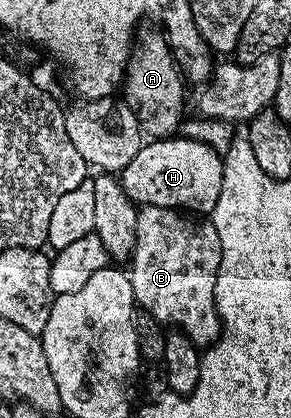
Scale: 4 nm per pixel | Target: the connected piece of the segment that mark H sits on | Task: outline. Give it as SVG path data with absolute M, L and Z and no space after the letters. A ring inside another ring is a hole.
M152 138L125 165L121 182L130 202L144 207L173 207L187 213L210 213L221 197L223 155L199 139Z

